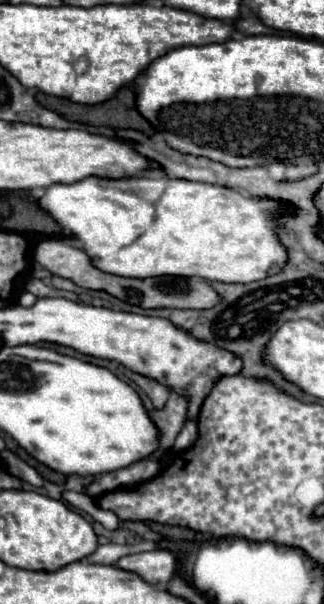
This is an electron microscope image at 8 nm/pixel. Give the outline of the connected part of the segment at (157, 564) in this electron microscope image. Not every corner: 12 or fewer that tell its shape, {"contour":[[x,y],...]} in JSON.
{"contour":[[167,550],[129,554],[115,566],[147,584],[167,584],[177,560]]}

